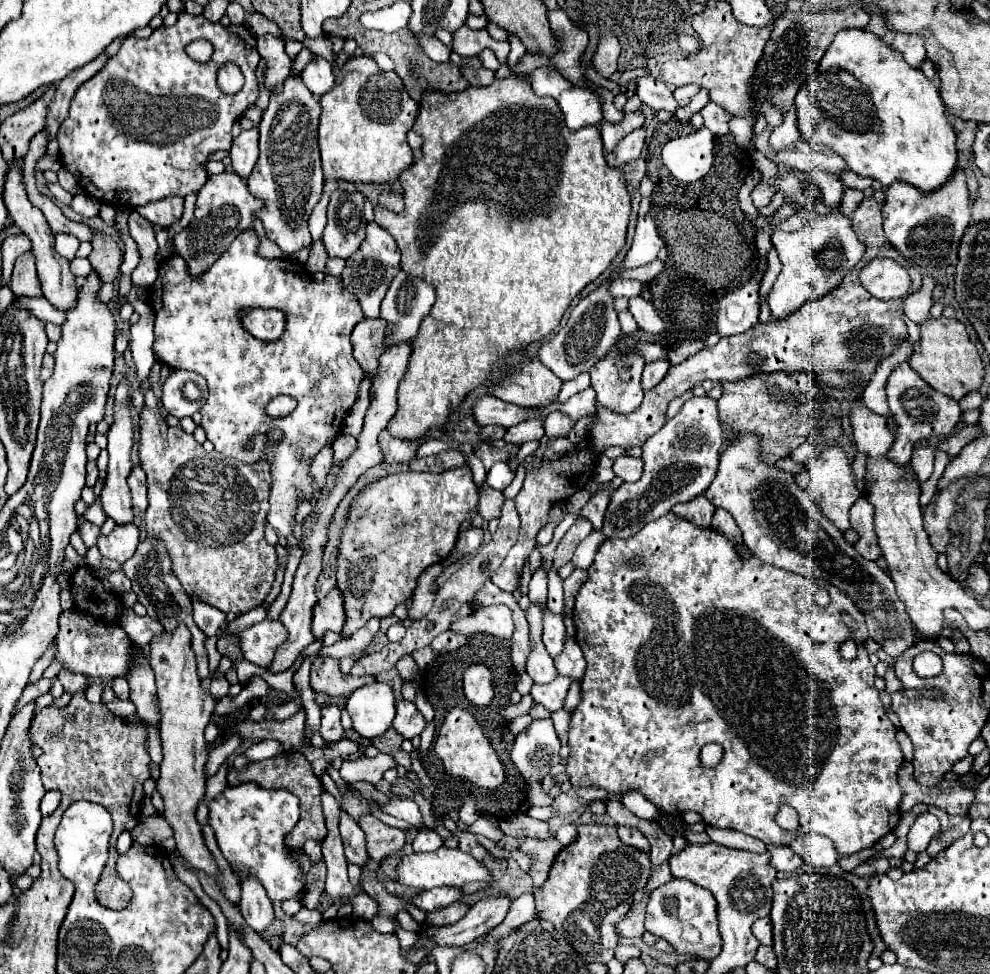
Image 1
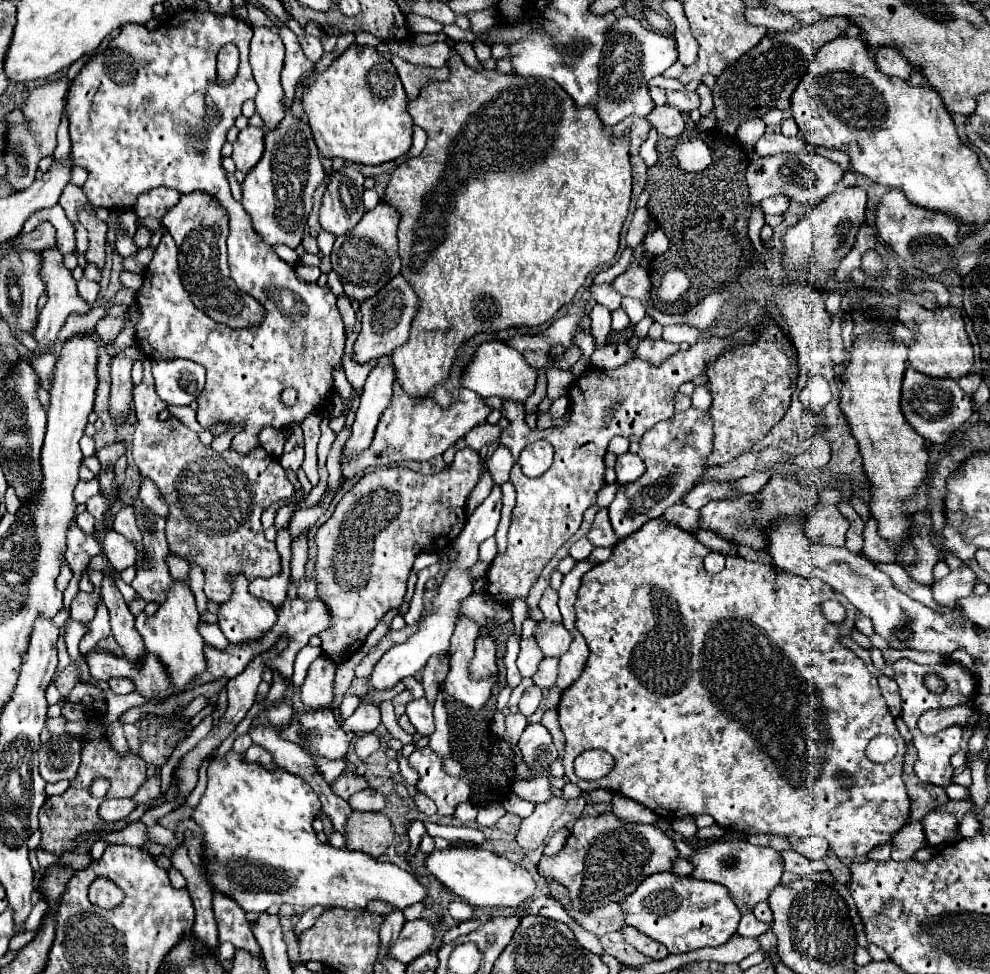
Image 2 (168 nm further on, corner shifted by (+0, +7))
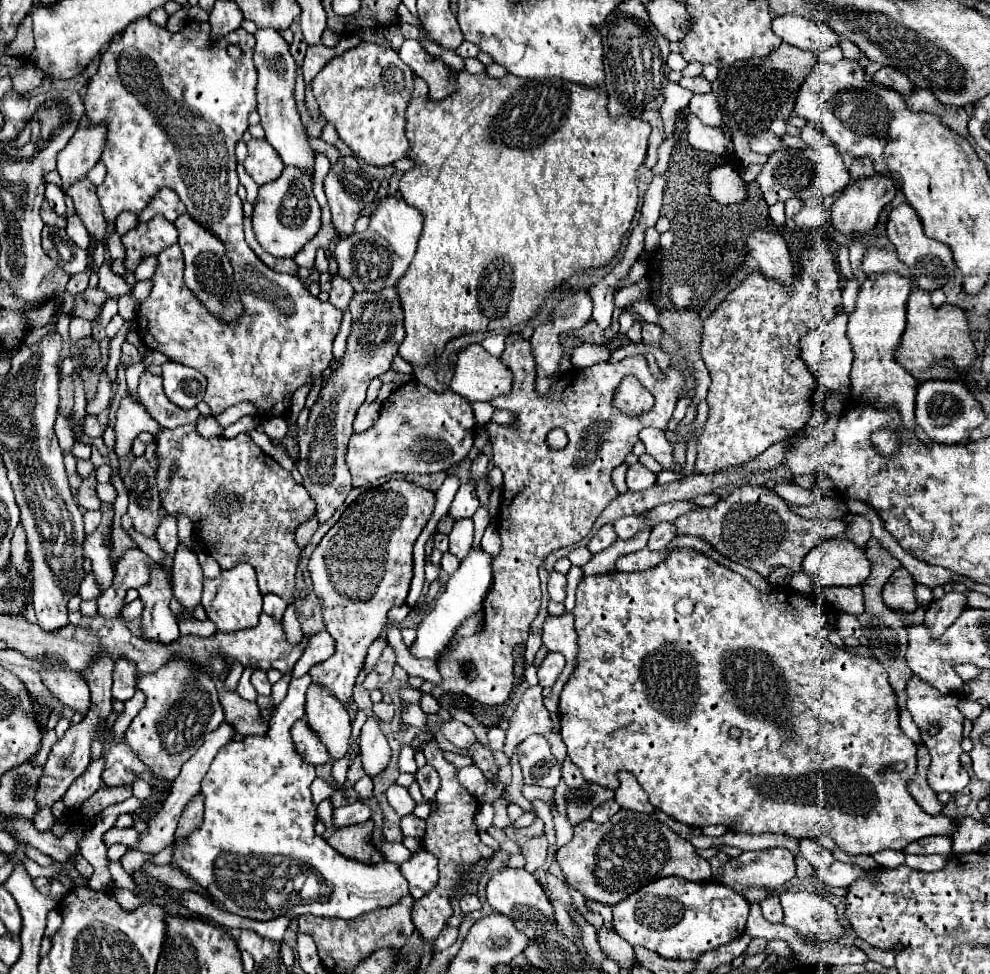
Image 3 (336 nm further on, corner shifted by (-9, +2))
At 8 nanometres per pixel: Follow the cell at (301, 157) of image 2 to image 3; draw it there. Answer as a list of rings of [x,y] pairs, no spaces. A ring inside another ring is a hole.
[[[284,168],[282,176],[260,186],[258,204],[254,206],[254,234],[260,246],[276,258],[294,258],[302,246],[316,236],[320,228],[320,206],[312,192],[312,180],[296,168]]]

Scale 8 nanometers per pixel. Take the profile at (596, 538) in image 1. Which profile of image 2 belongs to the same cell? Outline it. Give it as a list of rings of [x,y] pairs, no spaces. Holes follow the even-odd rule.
[[[583,537],[583,539],[579,539],[579,541],[575,541],[575,543],[571,545],[569,555],[571,555],[573,559],[577,559],[577,561],[583,561],[583,559],[589,557],[589,553],[591,553],[593,549],[595,549],[595,547],[591,545],[591,541],[587,541],[587,539]]]

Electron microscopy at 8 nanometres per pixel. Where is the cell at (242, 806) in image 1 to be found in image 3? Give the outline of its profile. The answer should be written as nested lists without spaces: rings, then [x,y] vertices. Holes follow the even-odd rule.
[[[308,674],[290,680],[288,694],[268,722],[266,734],[244,736],[242,742],[228,742],[228,746],[220,748],[202,782],[202,792],[206,798],[204,822],[182,842],[172,844],[170,864],[174,864],[184,874],[190,874],[230,914],[252,920],[272,920],[278,916],[296,918],[302,914],[350,920],[364,912],[392,906],[402,896],[410,894],[408,882],[396,864],[380,862],[372,866],[348,860],[314,832],[318,814],[316,806],[312,804],[310,784],[316,778],[316,772],[312,764],[306,764],[294,752],[290,736],[290,726],[304,716],[306,690],[310,682],[312,678]]]

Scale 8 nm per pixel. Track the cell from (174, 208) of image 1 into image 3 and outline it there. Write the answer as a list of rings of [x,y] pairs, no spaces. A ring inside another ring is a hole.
[[[162,188],[162,190],[156,192],[152,202],[138,214],[138,220],[140,222],[148,222],[156,214],[162,214],[162,216],[166,216],[168,222],[174,222],[184,212],[186,212],[186,206],[178,198],[178,194],[172,188]]]

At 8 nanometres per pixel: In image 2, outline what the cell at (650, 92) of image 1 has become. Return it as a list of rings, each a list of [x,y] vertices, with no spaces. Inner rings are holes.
[[[665,91],[665,105],[679,109],[681,113],[689,113],[699,107],[699,97],[689,91]]]

